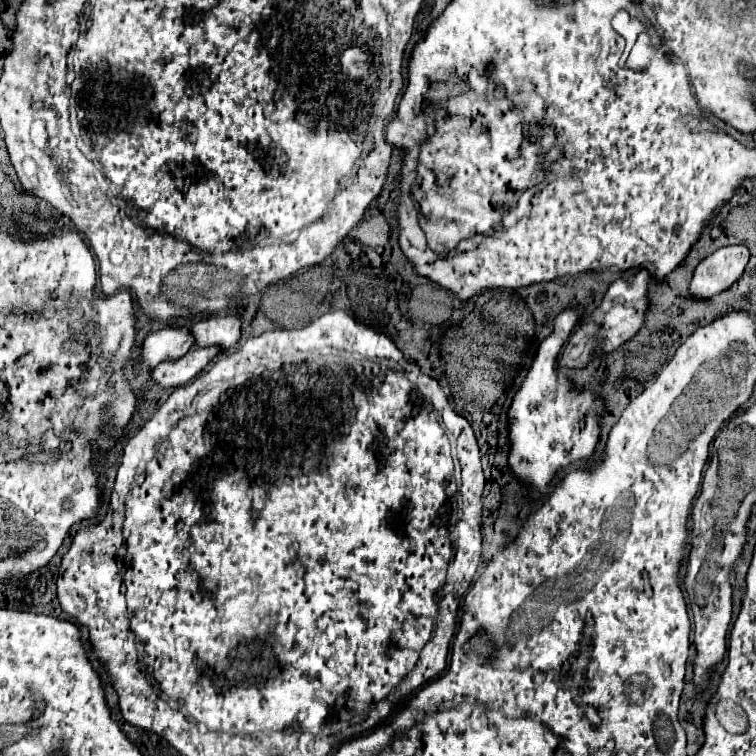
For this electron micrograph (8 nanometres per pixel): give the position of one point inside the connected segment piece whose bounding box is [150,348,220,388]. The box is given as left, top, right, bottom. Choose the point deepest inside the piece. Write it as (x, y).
(174, 374)

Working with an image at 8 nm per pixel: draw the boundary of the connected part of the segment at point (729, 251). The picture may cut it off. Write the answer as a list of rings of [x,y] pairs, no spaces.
[[[726,246],[704,258],[690,282],[690,294],[696,298],[712,298],[730,288],[744,272],[750,260],[746,246]]]

